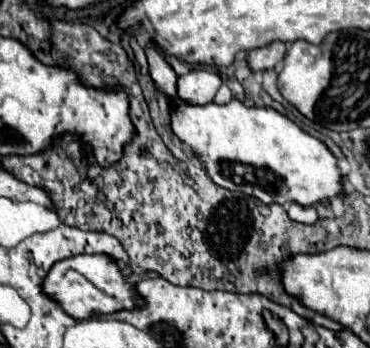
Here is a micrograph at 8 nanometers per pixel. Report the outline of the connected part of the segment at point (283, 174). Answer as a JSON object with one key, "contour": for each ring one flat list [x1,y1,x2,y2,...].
{"contour":[[153,41,145,45,147,61,149,61,149,75,153,77,157,89,165,91,165,95,171,99,171,127,173,133,187,143,193,153,205,161,205,169,209,177,229,191,241,191,247,195,257,197,261,203,279,203,285,205,287,201,295,201,301,207,315,207,317,203,329,203,333,197,343,195,343,179,341,169,337,167,335,155,327,149,323,141,317,137,311,137,309,133,301,131,293,121,277,113,275,109,267,107,247,107,241,101,233,99,227,105,207,103,207,105,187,105,177,97,177,75,171,69,171,65,165,61,161,51]]}

